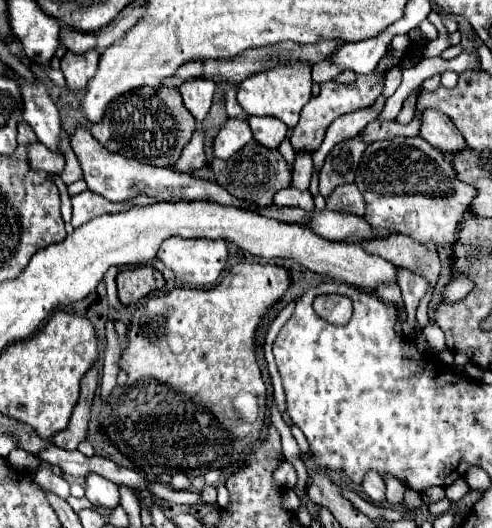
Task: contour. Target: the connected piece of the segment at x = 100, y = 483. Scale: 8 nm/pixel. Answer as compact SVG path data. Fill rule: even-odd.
M89 474L85 482L85 498L95 508L117 508L119 506L119 486L103 476Z

